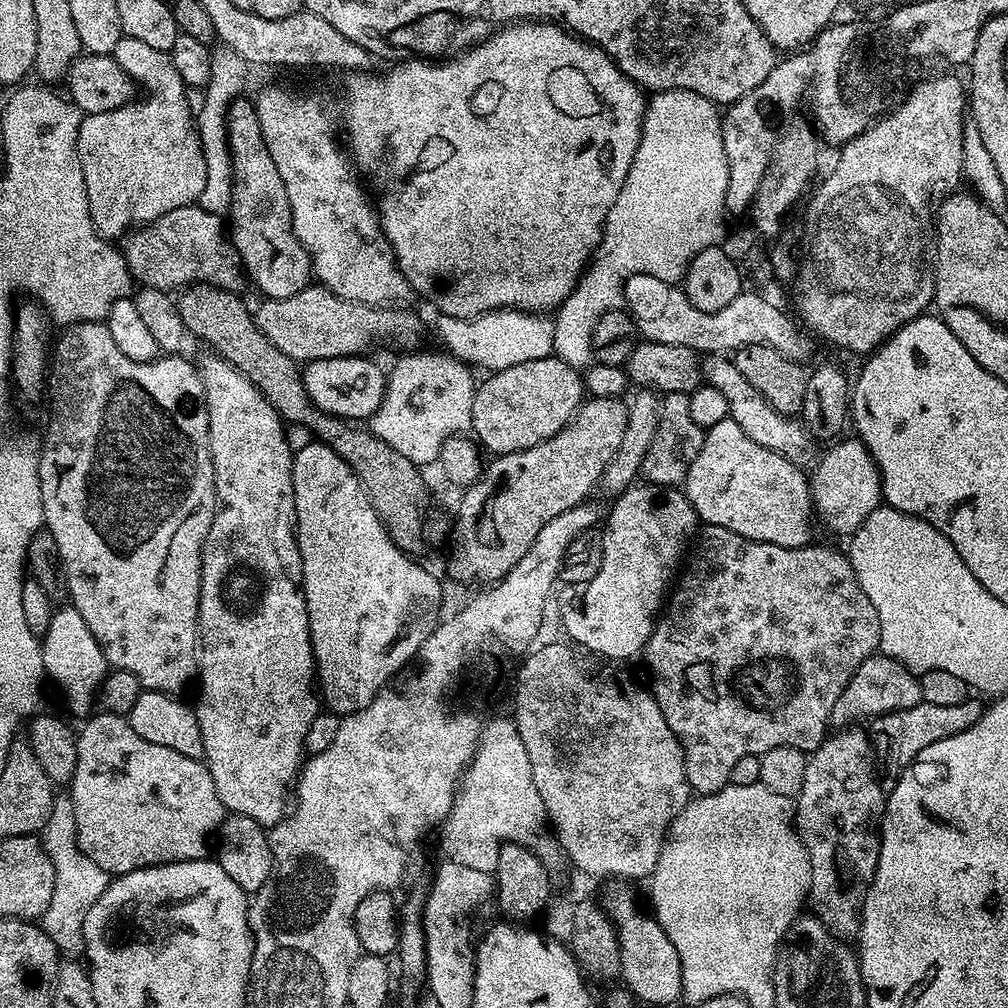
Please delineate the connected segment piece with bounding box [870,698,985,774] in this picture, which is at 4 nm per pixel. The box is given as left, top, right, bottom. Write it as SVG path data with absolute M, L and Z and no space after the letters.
M975 698L963 700L958 706L946 706L945 708L930 708L923 703L911 706L910 709L902 709L898 712L879 717L870 728L870 736L874 741L874 756L878 761L879 767L891 774L899 774L916 761L916 756L922 754L922 750L926 750L926 746L934 746L934 742L942 742L942 738L950 738L954 734L962 734L962 730L966 730L970 726L974 726L978 722L978 718L984 715L985 705L979 704Z

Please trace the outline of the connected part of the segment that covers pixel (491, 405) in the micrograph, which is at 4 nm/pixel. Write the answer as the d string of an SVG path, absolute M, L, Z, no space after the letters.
M540 354L485 376L488 377L475 385L471 431L496 456L526 450L554 438L571 422L586 396L581 373L553 354Z

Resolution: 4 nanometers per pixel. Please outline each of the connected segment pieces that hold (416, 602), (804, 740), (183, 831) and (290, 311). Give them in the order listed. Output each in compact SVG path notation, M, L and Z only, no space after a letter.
M311 442L294 453L292 458L292 485L294 486L294 506L296 507L296 545L300 551L300 583L304 590L304 601L308 611L308 625L310 626L310 642L312 643L312 656L316 659L316 678L318 692L323 703L331 711L341 717L348 716L351 712L362 710L375 696L385 691L388 679L399 670L403 664L408 664L420 655L422 642L430 638L430 634L442 619L440 612L440 584L419 564L419 559L403 552L394 543L391 535L384 528L383 522L375 513L372 499L368 496L362 482L356 477L354 470L346 461L334 452L329 444Z
M708 526L699 533L691 556L680 585L679 580L675 585L676 593L675 588L671 593L670 603L667 605L668 613L666 608L653 627L650 638L644 643L642 660L648 663L648 672L652 675L650 691L656 697L670 730L674 730L684 751L689 789L696 796L709 796L725 788L731 778L734 764L740 758L747 755L760 757L766 750L774 750L774 746L783 744L788 744L791 748L801 748L806 754L811 754L825 740L830 732L831 712L839 695L846 690L847 684L854 678L863 660L879 649L880 623L878 610L874 610L874 602L870 602L870 598L866 598L866 594L858 586L852 561L841 549L839 552L836 548L823 548L819 542L805 544L803 548L774 546L764 544L760 540L748 540L745 536L739 536L725 528Z
M97 711L89 715L83 724L84 729L79 729L76 738L78 766L74 766L70 781L70 797L78 846L86 858L102 866L102 870L112 878L139 868L205 859L209 855L208 839L211 836L213 839L226 815L218 790L214 790L214 778L210 778L207 764L186 758L178 754L178 750L146 742L146 738L134 734L125 717L112 712Z
M323 286L306 287L298 294L294 294L285 300L264 298L259 302L261 304L254 308L254 317L258 330L278 350L282 350L284 354L289 355L290 358L297 362L325 360L326 358L338 358L339 356L364 356L367 353L367 348L372 348L375 344L384 344L387 340L393 340L396 344L408 344L420 332L419 318L414 313L407 312L404 306L393 310L388 306L355 304L338 294L334 294L329 288Z

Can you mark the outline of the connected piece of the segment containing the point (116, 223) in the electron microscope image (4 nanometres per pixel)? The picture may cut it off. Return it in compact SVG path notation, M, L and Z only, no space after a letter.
M125 35L120 37L118 46L114 46L111 55L116 57L130 77L169 76L169 80L158 81L156 93L149 100L140 98L116 111L86 114L79 126L76 149L82 162L83 177L86 179L92 225L109 242L115 241L115 236L123 237L139 225L151 224L170 210L197 203L206 186L206 162L194 123L194 111L192 112L191 106L188 105L189 93L186 91L186 85L172 78L175 77L176 71L171 55L162 50L154 50L154 46L146 42L138 42L138 38Z

